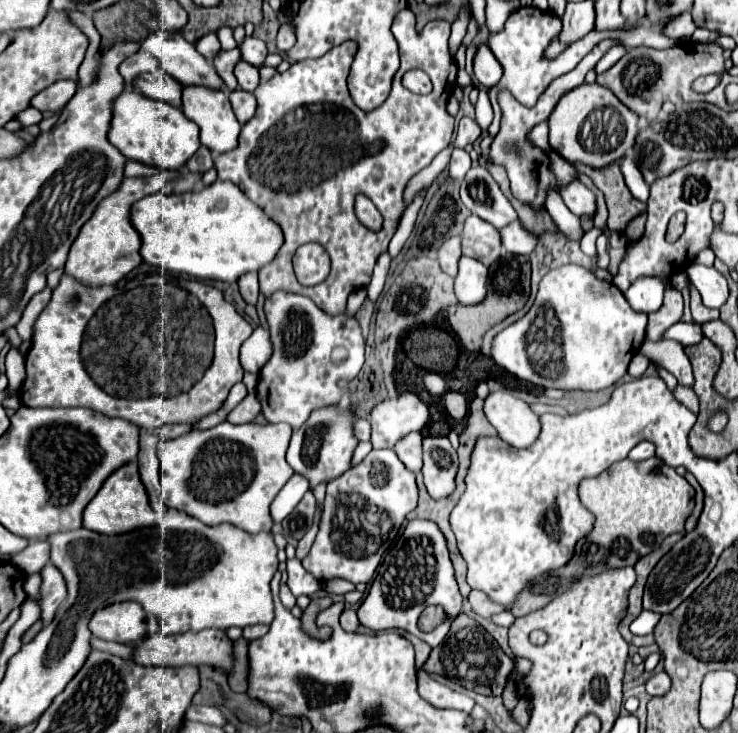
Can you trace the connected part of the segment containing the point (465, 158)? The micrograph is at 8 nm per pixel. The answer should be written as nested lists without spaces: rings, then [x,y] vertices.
[[[454,149],[452,159],[450,159],[450,165],[448,165],[448,175],[450,175],[450,179],[462,181],[462,179],[466,177],[470,165],[472,165],[470,155],[468,155],[464,149]]]

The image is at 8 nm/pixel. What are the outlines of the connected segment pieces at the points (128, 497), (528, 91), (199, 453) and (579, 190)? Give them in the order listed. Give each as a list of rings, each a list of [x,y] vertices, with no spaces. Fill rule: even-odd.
[[[136,461],[124,463],[118,467],[100,487],[96,497],[84,509],[84,527],[90,531],[98,531],[104,535],[116,535],[120,531],[130,531],[134,527],[150,527],[158,523],[158,515],[152,511],[148,503],[146,489],[138,475]]]
[[[520,7],[518,11],[514,11],[514,13],[508,17],[508,21],[506,21],[506,25],[504,25],[504,29],[502,29],[500,33],[490,35],[488,47],[492,49],[492,53],[496,55],[496,59],[498,59],[500,65],[504,67],[504,77],[500,79],[498,85],[494,85],[488,92],[494,112],[492,125],[490,125],[490,129],[488,129],[488,133],[490,133],[492,137],[496,137],[498,131],[500,131],[500,119],[502,119],[502,111],[500,111],[500,105],[498,105],[498,93],[500,93],[500,91],[506,89],[506,91],[512,93],[512,97],[514,97],[518,103],[522,103],[522,105],[526,105],[526,107],[534,107],[534,103],[538,101],[538,97],[546,91],[546,87],[548,87],[556,77],[560,77],[560,75],[572,71],[572,69],[578,65],[578,61],[582,61],[582,57],[586,57],[586,55],[592,51],[592,47],[598,45],[598,43],[604,41],[604,39],[614,39],[614,41],[618,41],[618,43],[620,43],[622,47],[626,47],[626,49],[630,49],[630,47],[640,47],[640,45],[668,49],[668,47],[678,45],[678,39],[670,39],[670,37],[666,37],[666,35],[660,35],[660,31],[650,29],[650,27],[646,27],[646,25],[642,25],[642,27],[638,27],[638,29],[634,29],[634,31],[622,31],[622,29],[620,29],[620,31],[590,31],[584,39],[580,39],[578,43],[572,43],[562,55],[558,55],[556,59],[548,61],[548,59],[542,57],[542,53],[544,53],[544,47],[550,43],[550,39],[552,39],[554,35],[558,35],[558,31],[560,31],[560,19],[558,19],[552,11],[540,11],[540,9],[536,9],[536,7]]]
[[[224,421],[212,429],[194,429],[178,439],[162,441],[158,447],[162,479],[160,499],[166,507],[184,511],[190,517],[200,519],[204,525],[232,523],[252,535],[270,531],[272,519],[274,523],[280,523],[308,491],[306,479],[294,475],[284,459],[290,433],[292,427],[288,423],[234,425]]]
[[[580,181],[570,183],[568,187],[564,187],[562,191],[562,199],[566,203],[566,207],[574,213],[574,215],[592,215],[596,211],[594,205],[594,193],[584,187]]]

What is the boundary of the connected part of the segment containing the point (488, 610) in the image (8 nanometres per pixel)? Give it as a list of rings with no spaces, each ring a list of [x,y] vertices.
[[[472,591],[470,597],[468,597],[468,601],[470,601],[474,613],[478,613],[484,619],[490,619],[492,615],[496,615],[496,613],[502,611],[502,607],[498,607],[496,603],[490,603],[490,599],[486,599],[486,595],[482,595],[480,591]]]

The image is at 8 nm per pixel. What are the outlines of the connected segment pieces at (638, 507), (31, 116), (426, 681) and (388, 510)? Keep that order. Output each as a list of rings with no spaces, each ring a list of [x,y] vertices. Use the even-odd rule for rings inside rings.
[[[658,457],[646,461],[618,461],[604,473],[580,483],[580,501],[596,515],[594,531],[578,545],[576,555],[564,567],[562,583],[578,575],[600,575],[606,569],[632,567],[638,557],[656,551],[660,543],[672,535],[682,533],[684,523],[694,509],[696,491],[672,467]]]
[[[28,107],[26,111],[20,111],[20,113],[16,115],[16,119],[18,119],[22,125],[36,125],[36,123],[42,121],[42,113],[40,113],[38,109],[34,109],[34,107]]]
[[[418,671],[418,693],[438,709],[460,709],[466,713],[474,709],[474,699],[467,689],[452,683],[450,679],[448,683],[434,681],[424,671]]]
[[[374,449],[370,451],[364,461],[348,469],[338,479],[330,481],[326,485],[326,503],[324,503],[324,515],[320,523],[320,531],[316,535],[316,541],[312,545],[312,551],[302,561],[304,569],[310,571],[318,581],[330,581],[330,579],[346,579],[350,583],[370,583],[374,579],[374,573],[382,561],[384,551],[388,549],[390,541],[398,535],[400,527],[406,521],[406,515],[416,509],[418,503],[418,487],[416,487],[416,475],[404,467],[404,463],[398,459],[398,455],[392,449]]]

